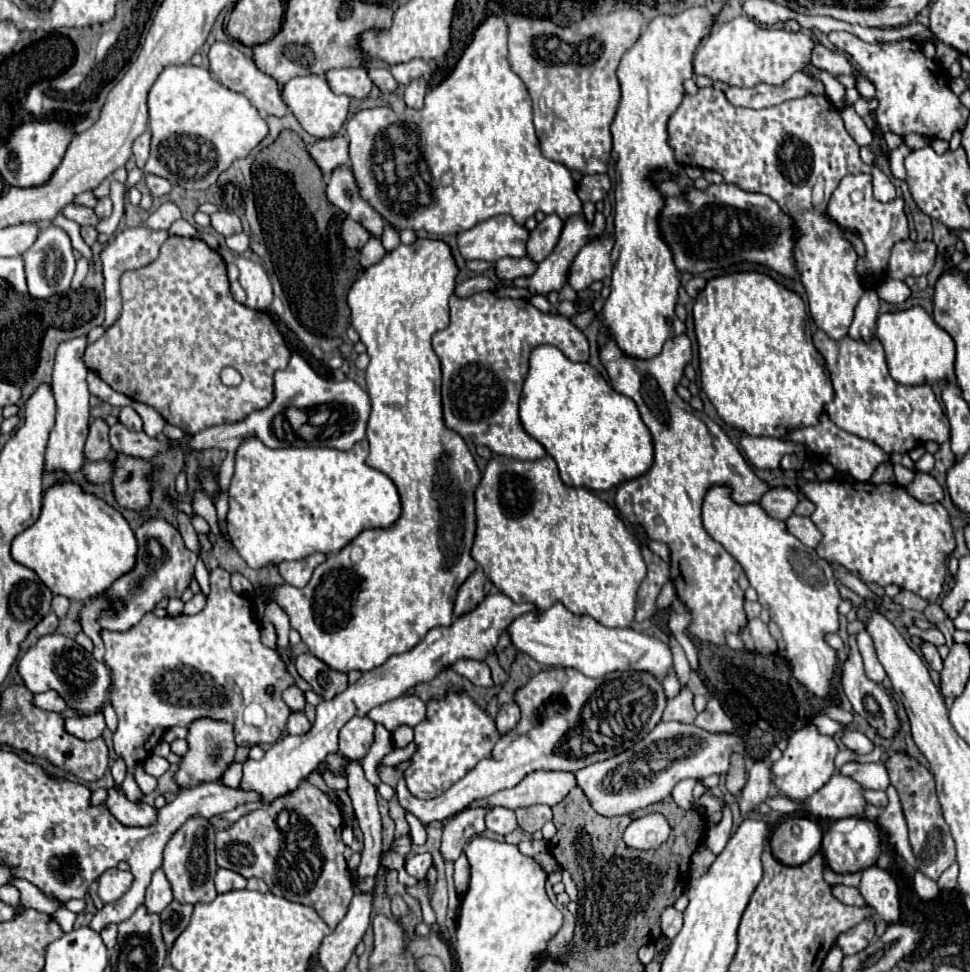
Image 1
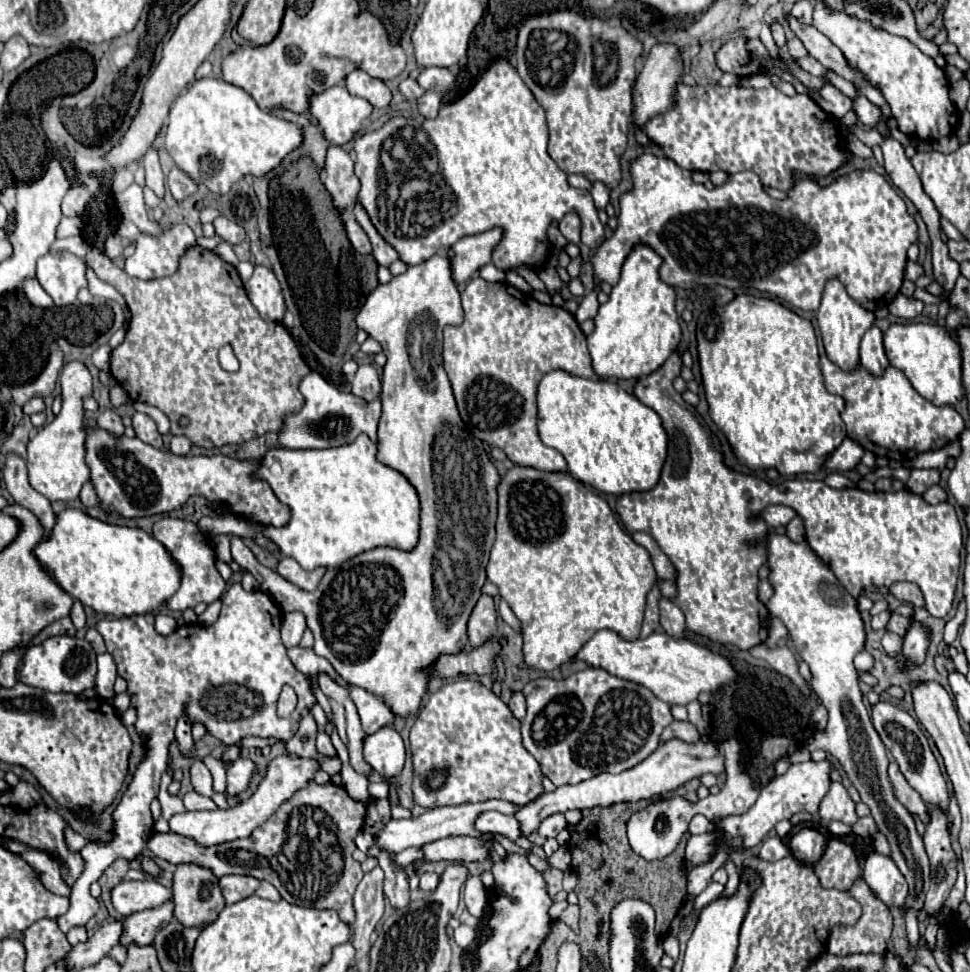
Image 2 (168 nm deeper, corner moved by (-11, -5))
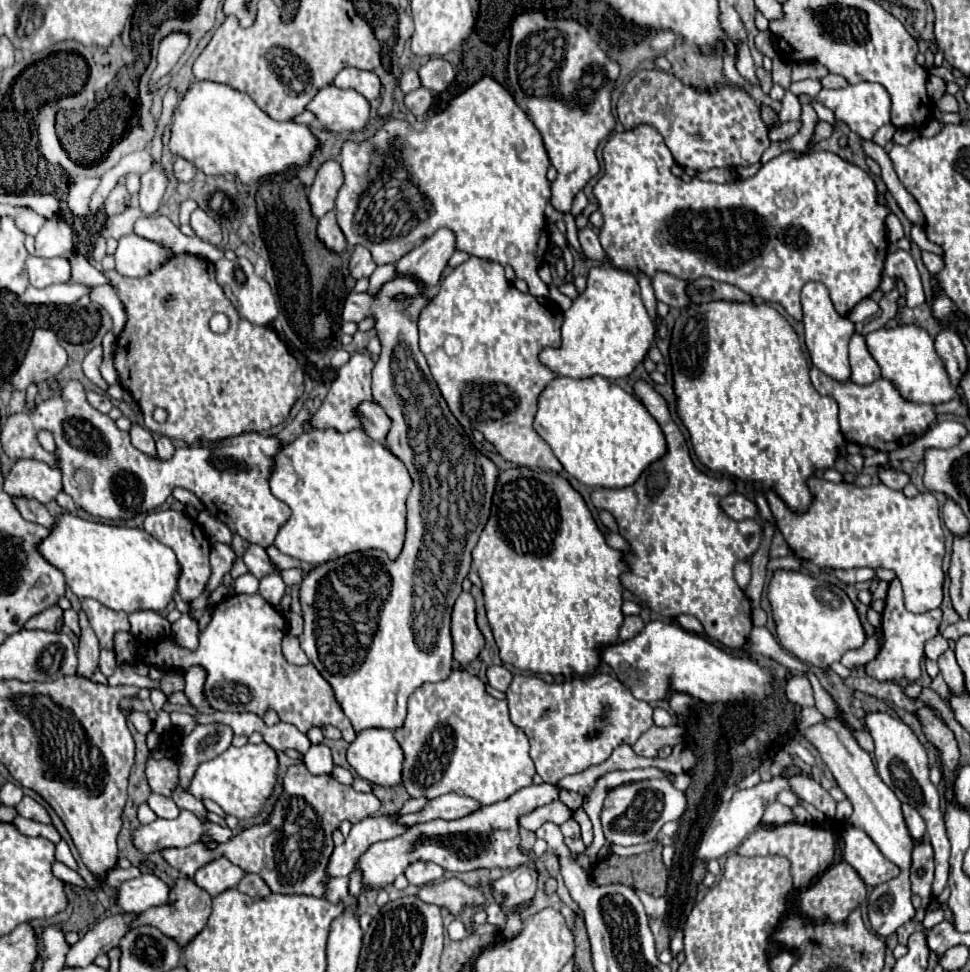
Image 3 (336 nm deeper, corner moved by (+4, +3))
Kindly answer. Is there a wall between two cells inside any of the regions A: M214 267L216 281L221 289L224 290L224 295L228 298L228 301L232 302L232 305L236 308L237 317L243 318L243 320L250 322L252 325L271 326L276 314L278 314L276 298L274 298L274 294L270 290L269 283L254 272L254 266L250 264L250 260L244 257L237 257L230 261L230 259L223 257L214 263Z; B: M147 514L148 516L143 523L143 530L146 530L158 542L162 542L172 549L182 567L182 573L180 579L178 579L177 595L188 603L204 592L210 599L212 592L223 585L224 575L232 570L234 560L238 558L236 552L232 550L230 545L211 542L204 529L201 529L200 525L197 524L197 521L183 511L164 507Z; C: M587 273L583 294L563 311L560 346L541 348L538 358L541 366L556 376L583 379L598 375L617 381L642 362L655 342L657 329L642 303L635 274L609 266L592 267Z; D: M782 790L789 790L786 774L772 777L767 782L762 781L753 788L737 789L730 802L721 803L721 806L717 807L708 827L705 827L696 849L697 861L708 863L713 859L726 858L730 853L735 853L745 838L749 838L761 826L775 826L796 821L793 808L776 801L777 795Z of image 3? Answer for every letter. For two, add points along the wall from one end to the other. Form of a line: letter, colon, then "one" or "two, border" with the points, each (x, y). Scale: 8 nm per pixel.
A: one
B: two, border (212, 542), (208, 557), (210, 574), (205, 583), (205, 591)
C: one
D: two, border (775, 801), (772, 800), (763, 809), (760, 820), (762, 825)

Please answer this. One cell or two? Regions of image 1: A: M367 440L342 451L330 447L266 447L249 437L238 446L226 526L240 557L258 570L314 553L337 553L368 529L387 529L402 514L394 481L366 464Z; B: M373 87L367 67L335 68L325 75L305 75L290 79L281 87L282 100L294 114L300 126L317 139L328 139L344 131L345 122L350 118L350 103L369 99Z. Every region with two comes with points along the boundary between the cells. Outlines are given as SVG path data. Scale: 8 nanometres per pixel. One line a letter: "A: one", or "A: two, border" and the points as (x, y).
A: one
B: two, border (324, 75), (327, 85), (334, 92), (346, 94), (352, 100)

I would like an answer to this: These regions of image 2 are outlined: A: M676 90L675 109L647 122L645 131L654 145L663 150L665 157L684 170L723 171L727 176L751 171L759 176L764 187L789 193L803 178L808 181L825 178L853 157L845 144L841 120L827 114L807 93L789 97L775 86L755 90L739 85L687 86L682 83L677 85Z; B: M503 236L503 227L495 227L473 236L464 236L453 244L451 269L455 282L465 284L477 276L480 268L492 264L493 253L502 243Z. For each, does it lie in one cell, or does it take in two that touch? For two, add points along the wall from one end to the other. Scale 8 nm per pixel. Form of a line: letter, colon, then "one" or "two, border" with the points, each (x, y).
A: one
B: one

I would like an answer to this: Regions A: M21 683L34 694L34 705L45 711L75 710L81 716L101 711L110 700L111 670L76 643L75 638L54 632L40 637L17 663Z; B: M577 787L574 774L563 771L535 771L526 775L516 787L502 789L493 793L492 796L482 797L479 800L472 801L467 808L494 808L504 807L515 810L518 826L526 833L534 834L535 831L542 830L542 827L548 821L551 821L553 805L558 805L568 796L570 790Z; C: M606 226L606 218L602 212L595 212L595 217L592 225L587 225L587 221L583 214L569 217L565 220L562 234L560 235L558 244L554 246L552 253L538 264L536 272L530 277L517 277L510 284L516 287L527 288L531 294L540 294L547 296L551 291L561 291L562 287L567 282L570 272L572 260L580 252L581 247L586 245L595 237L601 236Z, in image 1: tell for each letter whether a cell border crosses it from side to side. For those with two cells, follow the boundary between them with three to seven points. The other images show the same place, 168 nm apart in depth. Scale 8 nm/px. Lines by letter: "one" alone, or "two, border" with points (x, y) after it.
A: two, border (34, 694), (52, 689), (69, 707)
B: two, border (551, 807), (548, 804), (539, 803), (518, 807), (515, 810)
C: one

